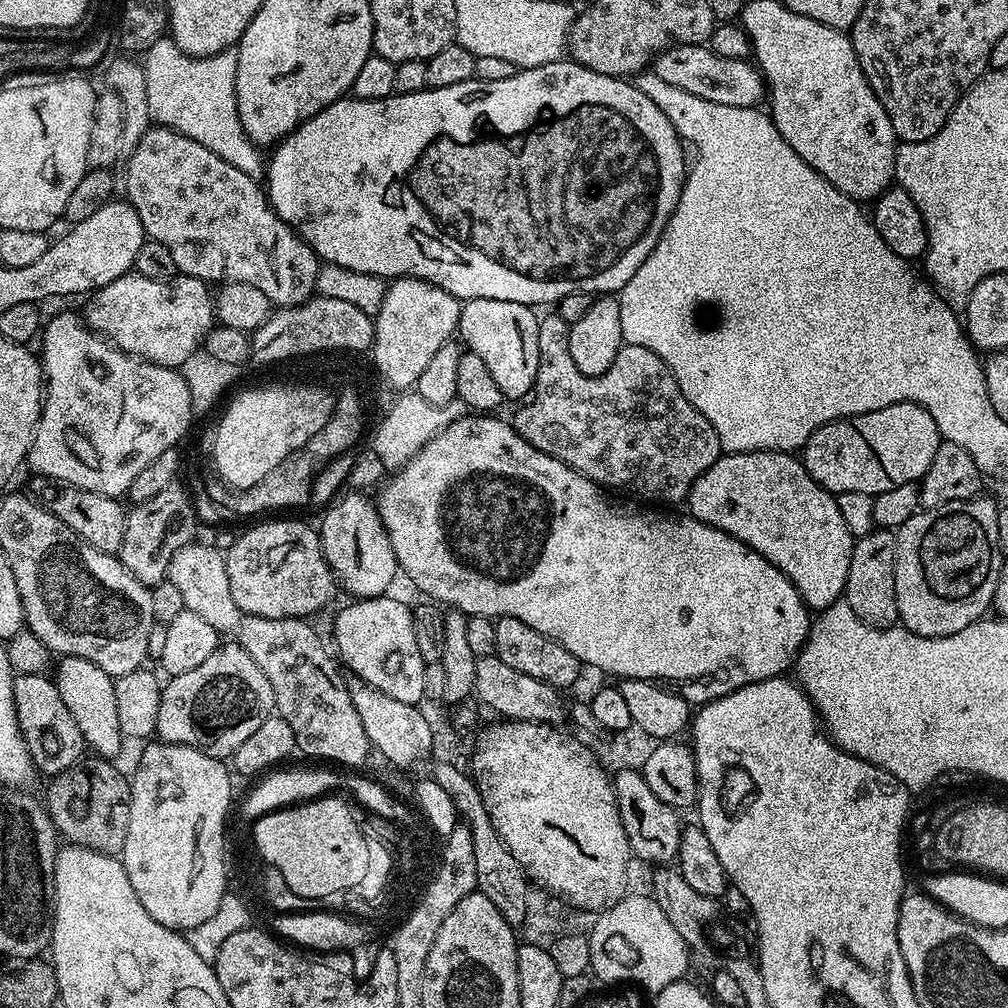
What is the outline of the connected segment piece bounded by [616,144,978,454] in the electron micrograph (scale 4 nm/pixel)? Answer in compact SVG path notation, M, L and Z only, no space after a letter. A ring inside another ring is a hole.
M700 144L700 154L701 154L701 156L702 156L702 159L701 159L701 161L697 161L697 162L696 162L696 168L692 168L692 169L691 169L691 170L690 170L690 171L691 171L691 172L692 172L692 175L691 175L691 178L692 178L692 180L690 180L690 179L689 179L689 178L688 178L688 177L687 177L687 176L685 176L685 177L684 177L684 185L683 185L683 186L682 186L682 194L681 194L681 195L680 195L680 201L679 201L679 202L678 202L678 206L677 206L677 207L676 207L676 206L673 206L673 208L672 208L672 211L670 211L670 212L668 212L668 216L667 216L667 219L664 219L664 223L663 223L663 224L662 224L662 225L660 225L660 231L659 231L659 232L657 232L657 233L656 233L656 238L655 238L655 240L654 240L654 241L652 241L652 247L651 247L651 248L648 248L648 253L647 253L647 255L645 255L645 256L644 256L644 258L643 258L643 260L640 260L640 263L639 263L639 264L638 264L638 265L637 265L637 266L636 266L636 268L634 268L634 269L633 269L633 272L632 272L632 275L631 275L631 276L628 276L628 278L629 278L629 280L630 280L630 282L628 282L628 283L626 283L626 285L625 285L625 286L624 286L624 287L623 287L623 289L622 289L622 290L621 290L621 291L619 291L619 294L618 294L618 298L620 298L620 304L619 304L619 306L618 306L618 316L617 316L617 312L616 312L616 320L617 320L617 323L618 323L618 327L619 327L619 328L620 328L620 329L621 329L621 330L622 330L622 334L623 334L623 338L624 338L624 340L625 340L625 343L627 343L627 344L632 344L632 345L640 345L640 346L647 346L647 347L649 347L649 348L650 348L650 350L653 350L653 351L654 351L654 352L655 352L655 353L656 353L656 354L658 354L658 356L659 356L659 357L662 357L662 358L664 358L664 359L666 359L666 362L667 362L667 366L668 366L668 367L669 367L669 369L671 369L671 371L672 371L672 373L673 373L673 374L675 374L675 376L676 376L676 377L678 377L678 378L680 378L680 379L681 379L681 380L680 380L680 382L679 382L679 385L680 385L680 386L681 386L681 387L682 387L682 392L683 392L683 393L684 393L684 394L685 394L685 398L687 398L687 399L688 399L688 401L690 401L690 403L692 403L692 405L694 405L694 406L695 406L695 407L696 407L696 408L697 408L697 410L698 410L698 413L699 413L699 415L700 415L700 416L701 416L701 417L702 417L702 418L703 418L703 419L704 419L704 417L705 417L705 418L706 418L706 419L707 419L707 420L708 420L708 421L709 421L709 422L710 422L710 424L711 424L711 426L712 426L712 428L713 428L713 430L714 430L714 432L715 432L715 434L716 434L716 438L717 438L717 440L718 440L718 444L719 444L719 446L720 446L720 447L721 447L721 448L722 448L722 449L720 449L720 450L721 450L721 451L722 451L722 452L723 452L723 453L726 453L726 454L731 454L731 453L734 453L734 452L756 452L756 451L757 451L757 452L791 452L791 453L795 453L795 452L796 452L796 451L797 451L797 450L800 450L800 449L803 449L803 447L804 447L804 445L805 445L805 444L806 444L806 443L807 443L807 441L808 441L808 439L809 439L809 438L810 438L810 437L811 437L811 436L812 436L812 435L813 435L813 434L814 434L814 433L816 433L816 432L817 432L817 431L819 431L819 430L820 430L820 429L824 429L824 427L825 427L825 426L826 426L826 424L827 424L827 423L830 423L830 422L834 422L834 421L835 421L835 420L844 420L844 419L845 419L845 418L846 418L846 416L847 416L847 415L860 415L860 416L861 416L861 415L862 415L862 414L866 414L866 413L867 413L867 412L870 412L870 411L876 411L876 410L877 410L877 409L880 409L880 405L884 405L884 404L889 404L889 405L890 405L890 406L894 406L894 403L893 403L893 402L892 402L892 400L895 400L895 402L896 402L896 403L916 403L916 404L917 404L917 402L918 402L918 401L919 401L919 400L922 400L922 407L924 407L924 400L928 400L928 382L936 382L936 370L952 370L952 362L974 362L974 357L975 357L975 356L977 356L977 355L978 355L978 352L977 352L977 349L976 349L976 348L975 348L975 347L974 347L974 344L973 344L973 341L972 341L972 340L971 340L971 341L969 341L969 342L967 342L967 343L965 343L965 342L964 342L964 335L960 335L960 330L959 330L959 325L960 325L960 324L961 324L961 323L962 323L962 320L961 320L961 317L960 317L960 316L959 316L959 315L957 315L957 313L955 313L955 312L953 312L953 310L952 310L952 309L951 309L951 308L950 308L950 306L949 306L949 305L948 305L948 303L947 303L947 302L946 302L946 301L944 301L944 300L943 300L943 298L942 298L942 297L940 297L940 296L939 296L939 294L938 294L938 292L937 292L937 290L936 290L936 288L934 288L934 287L933 287L933 285L932 285L932 284L931 284L931 283L929 283L929 281L928 281L928 280L927 280L927 279L925 279L925 277L924 277L924 276L923 276L923 275L921 275L921 273L920 273L920 272L919 272L919 274L920 274L920 276L921 276L921 277L920 277L920 276L919 276L919 274L918 274L918 273L916 273L916 272L915 272L915 270L914 270L914 269L912 269L912 267L913 267L913 265L912 265L912 264L911 264L911 263L909 263L909 261L907 261L907 260L903 260L903 259L902 259L902 257L900 257L900 256L899 256L899 255L898 255L898 254L894 254L894 250L890 250L890 246L886 246L886 242L882 242L882 238L881 238L881 237L880 237L880 235L879 235L879 234L878 234L878 230L877 230L877 229L876 229L876 228L875 228L875 227L874 227L874 226L873 226L873 225L872 225L872 222L871 222L871 219L869 219L869 217L868 217L868 216L867 216L867 215L866 215L866 212L863 212L863 210L862 210L862 209L860 209L860 208L863 208L863 207L861 207L861 205L860 205L860 204L859 204L859 203L857 203L857 201L854 201L854 200L852 200L852 199L851 199L851 197L848 197L848 196L845 196L845 195L844 195L844 194L842 194L842 192L839 192L839 190L838 190L838 189L837 189L837 188L835 188L835 186L833 186L833 184L830 184L830 182L828 182L828 180L826 180L826 178L824 178L824 177L822 177L822 176L820 176L820 177L819 177L819 178L818 178L818 179L817 179L817 180L788 180L788 182L760 182L760 183L753 183L753 182L751 182L751 180L749 180L749 179L746 179L746 178L744 178L744 177L743 177L743 176L740 176L740 149L738 149L738 148L737 148L737 146L735 146L735 144Z

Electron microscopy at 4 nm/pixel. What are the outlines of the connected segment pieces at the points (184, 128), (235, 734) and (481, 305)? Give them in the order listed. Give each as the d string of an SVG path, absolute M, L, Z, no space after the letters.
M169 43L168 48L162 48L163 46L149 47L151 53L151 59L148 60L148 99L151 101L152 110L150 116L153 121L159 127L172 128L176 132L183 133L184 136L189 136L190 139L198 142L202 146L208 145L208 132L212 132L212 128L236 128L236 124L239 120L239 112L236 105L236 92L235 92L235 72L236 61L231 55L221 54L218 56L187 56L177 44Z
M228 640L200 666L171 677L161 687L156 729L164 730L165 743L199 748L211 757L226 760L275 713L275 706L274 690L264 672L246 649Z
M474 298L463 301L460 310L459 339L463 347L468 352L472 351L475 359L485 364L486 370L490 370L490 375L494 377L493 382L498 385L499 395L506 396L507 401L520 400L533 391L539 366L538 328L540 319L541 317L531 307L523 305L522 302L496 301L494 298Z

